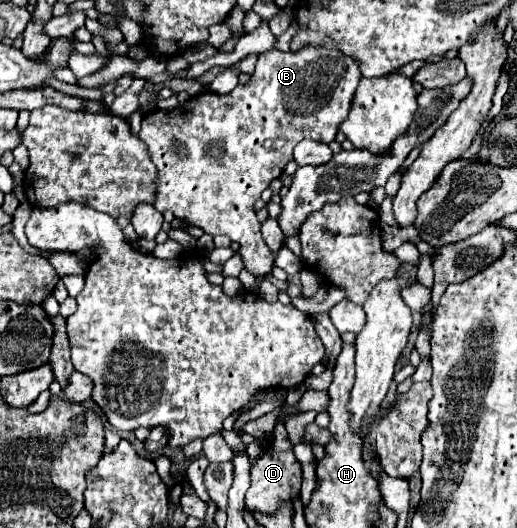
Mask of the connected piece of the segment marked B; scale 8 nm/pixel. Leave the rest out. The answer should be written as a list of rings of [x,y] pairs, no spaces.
[[[302,48],[298,52],[278,52],[278,50],[270,50],[270,52],[264,52],[258,56],[258,64],[256,64],[256,70],[254,74],[250,76],[250,80],[246,84],[238,84],[230,94],[216,94],[212,90],[204,90],[196,96],[192,96],[186,104],[180,104],[176,106],[174,110],[152,110],[148,114],[144,114],[142,118],[142,130],[140,130],[140,140],[148,146],[148,152],[150,152],[150,158],[152,162],[156,164],[158,168],[158,198],[154,202],[154,208],[158,212],[164,212],[164,210],[170,210],[174,212],[176,218],[182,218],[186,220],[188,224],[194,224],[198,228],[202,228],[204,232],[216,236],[216,234],[226,234],[230,236],[230,240],[238,242],[240,244],[240,256],[244,260],[244,266],[246,270],[250,270],[254,276],[266,276],[270,270],[272,270],[272,254],[270,254],[270,248],[266,246],[266,242],[262,240],[262,234],[260,234],[260,220],[256,218],[256,212],[254,212],[254,202],[260,198],[260,194],[268,188],[268,184],[274,180],[274,178],[280,178],[284,166],[292,160],[292,150],[294,146],[304,140],[304,138],[314,138],[318,142],[324,142],[324,144],[330,144],[338,132],[338,126],[342,124],[342,120],[346,120],[348,112],[350,112],[350,100],[354,98],[354,92],[358,88],[358,80],[362,78],[362,74],[358,72],[358,64],[354,64],[354,60],[350,60],[348,56],[342,56],[342,52],[338,50],[332,50],[332,48]]]

